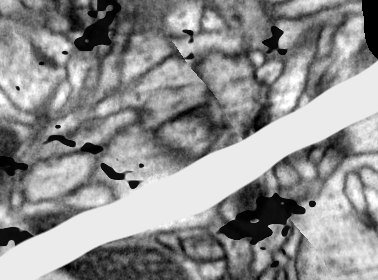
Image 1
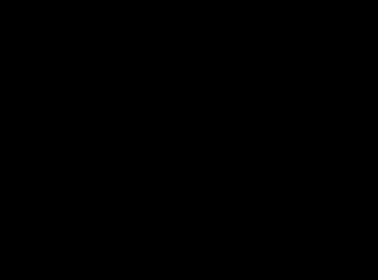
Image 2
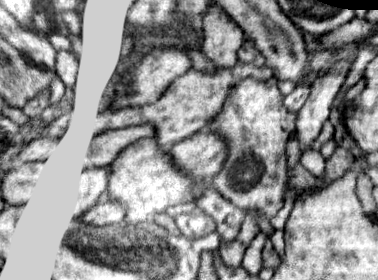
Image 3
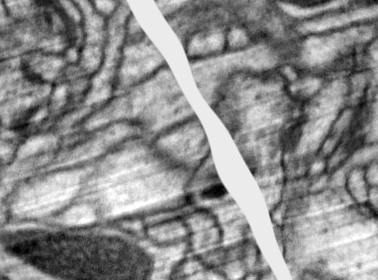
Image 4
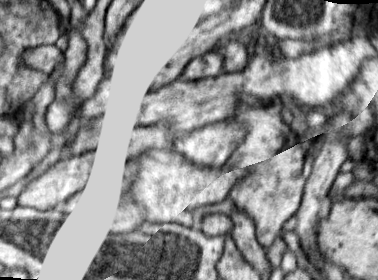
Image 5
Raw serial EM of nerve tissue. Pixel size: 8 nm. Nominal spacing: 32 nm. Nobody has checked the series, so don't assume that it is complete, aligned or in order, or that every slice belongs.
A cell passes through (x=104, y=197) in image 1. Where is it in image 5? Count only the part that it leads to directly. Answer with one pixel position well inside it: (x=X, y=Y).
(x=124, y=219)

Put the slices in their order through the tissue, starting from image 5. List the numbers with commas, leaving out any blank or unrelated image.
5, 4, 1, 3

